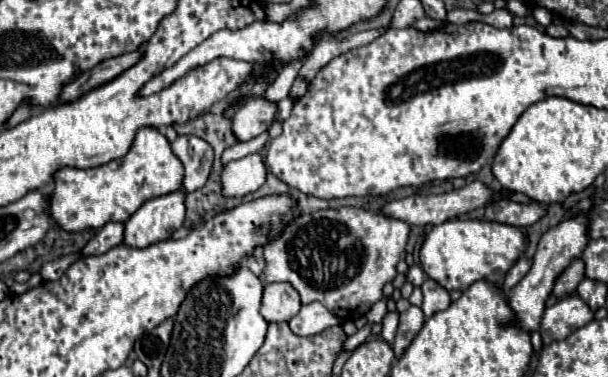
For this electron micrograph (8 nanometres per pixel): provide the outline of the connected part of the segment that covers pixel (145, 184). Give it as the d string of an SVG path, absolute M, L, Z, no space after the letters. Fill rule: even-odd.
M141 127L125 157L93 169L57 169L53 175L53 191L47 199L47 215L59 229L69 233L101 229L109 221L125 223L147 199L181 189L181 179L183 165L173 155L163 131L157 127Z

